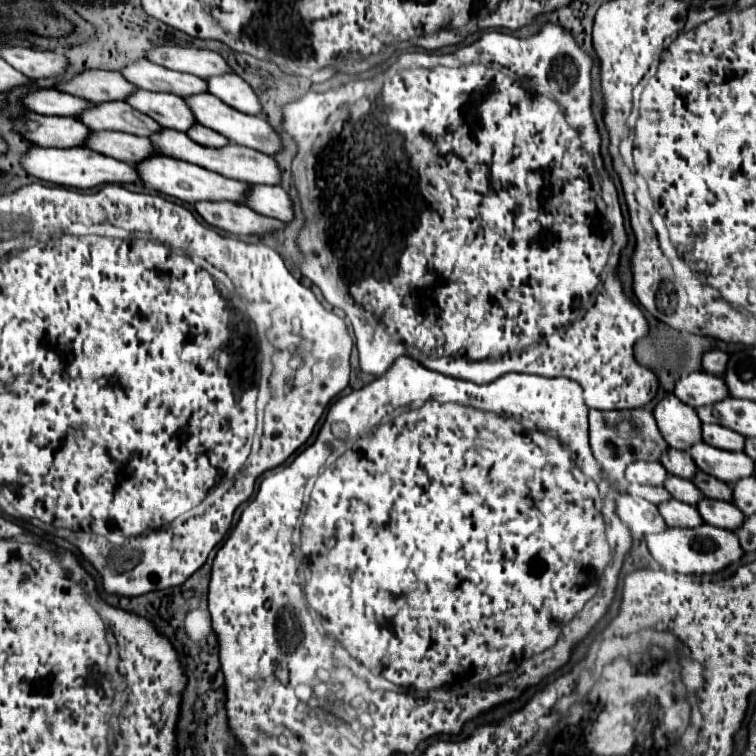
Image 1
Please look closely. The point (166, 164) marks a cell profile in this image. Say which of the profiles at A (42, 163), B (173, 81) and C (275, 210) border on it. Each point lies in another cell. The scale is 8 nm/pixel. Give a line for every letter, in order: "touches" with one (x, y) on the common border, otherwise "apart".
A: touches (137, 174)
B: apart
C: touches (244, 194)

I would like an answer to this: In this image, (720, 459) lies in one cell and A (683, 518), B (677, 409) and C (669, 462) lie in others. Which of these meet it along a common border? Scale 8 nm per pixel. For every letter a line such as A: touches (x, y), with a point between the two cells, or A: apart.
A: apart
B: touches (694, 444)
C: touches (693, 460)

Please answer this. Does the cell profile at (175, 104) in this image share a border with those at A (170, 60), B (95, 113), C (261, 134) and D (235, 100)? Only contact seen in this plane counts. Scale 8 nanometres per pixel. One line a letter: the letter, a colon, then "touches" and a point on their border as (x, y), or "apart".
A: apart
B: touches (144, 113)
C: touches (191, 110)
D: apart

